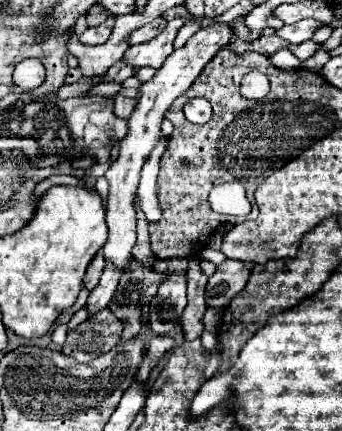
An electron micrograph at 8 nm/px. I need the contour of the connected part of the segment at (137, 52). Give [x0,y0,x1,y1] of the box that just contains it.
[123,17,185,69]

